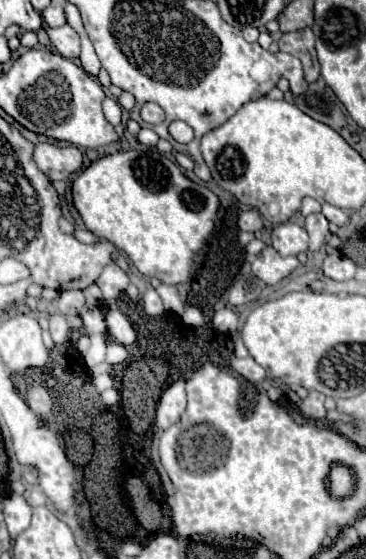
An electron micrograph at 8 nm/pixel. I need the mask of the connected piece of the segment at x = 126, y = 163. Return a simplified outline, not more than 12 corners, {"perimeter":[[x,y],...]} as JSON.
{"perimeter":[[156,149],[94,161],[86,227],[178,285],[220,199]]}

